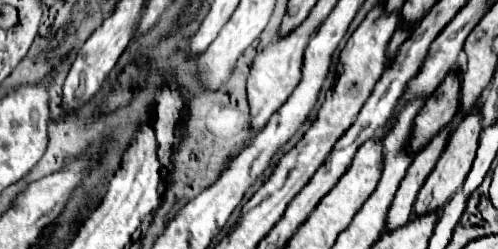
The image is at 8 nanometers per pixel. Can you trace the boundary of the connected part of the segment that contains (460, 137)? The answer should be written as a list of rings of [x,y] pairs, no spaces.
[[[476,104],[468,114],[462,116],[458,126],[452,130],[452,134],[448,136],[448,142],[446,142],[446,146],[444,146],[434,170],[426,178],[424,186],[420,188],[418,198],[414,202],[414,208],[416,208],[418,214],[426,214],[426,210],[438,210],[438,206],[444,206],[444,202],[458,190],[458,186],[464,184],[466,174],[470,172],[472,160],[476,156],[480,132],[482,132],[482,114],[480,114],[480,106]]]

